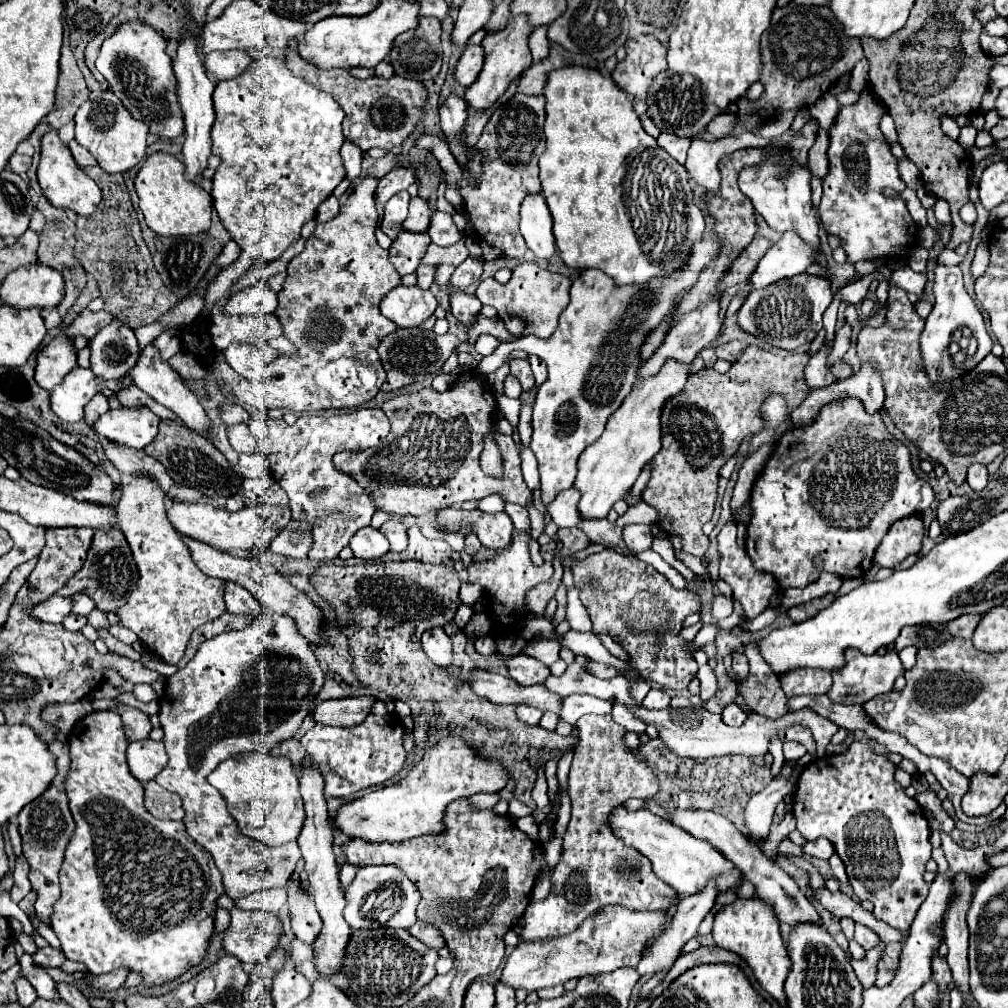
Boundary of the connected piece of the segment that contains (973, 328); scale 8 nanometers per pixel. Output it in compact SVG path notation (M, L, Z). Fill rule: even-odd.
M938 264L932 292L936 296L936 304L926 318L926 326L920 336L920 354L930 380L934 384L942 384L948 378L956 378L974 370L974 366L978 366L978 362L990 354L992 338L986 332L986 324L980 310L964 290L960 266Z

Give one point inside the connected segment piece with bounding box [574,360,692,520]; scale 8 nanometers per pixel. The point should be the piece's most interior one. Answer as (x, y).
(606, 470)

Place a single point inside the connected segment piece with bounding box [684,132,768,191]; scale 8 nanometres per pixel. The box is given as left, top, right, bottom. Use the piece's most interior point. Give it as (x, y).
(703, 156)

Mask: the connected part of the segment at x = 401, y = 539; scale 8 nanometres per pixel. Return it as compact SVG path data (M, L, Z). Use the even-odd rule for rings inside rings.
M390 518L380 526L380 532L388 538L390 542L390 552L402 552L408 546L408 536L406 536L406 528L402 526L400 520Z

